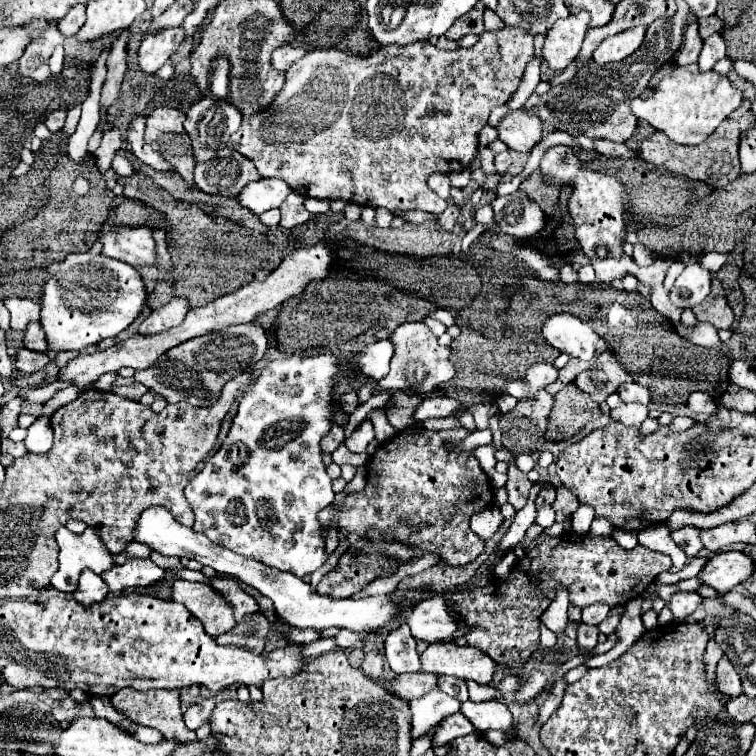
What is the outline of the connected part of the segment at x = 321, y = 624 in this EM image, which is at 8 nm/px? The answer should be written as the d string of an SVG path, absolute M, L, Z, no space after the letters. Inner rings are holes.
M151 506L147 510L141 512L141 516L137 518L137 524L133 528L133 540L147 544L151 550L163 554L163 556L179 556L179 558L189 558L189 560L197 560L203 566L211 566L217 574L225 574L229 578L241 580L253 588L257 588L263 596L273 600L275 612L289 622L291 626L297 628L315 628L315 630L325 630L331 626L339 626L339 628L349 628L355 632L363 632L365 636L363 640L367 640L371 634L375 632L385 632L389 626L395 624L397 616L403 616L401 610L397 610L395 606L405 608L409 602L413 602L415 598L419 598L417 594L413 594L411 598L403 598L399 594L393 596L365 596L359 600L351 600L351 598L341 598L341 600L333 600L329 596L319 596L317 592L311 590L309 582L303 582L301 578L289 574L289 572L281 572L277 568L269 568L257 560L239 556L227 548L221 548L217 544L213 544L205 534L195 532L189 526L179 524L173 514L167 508L161 506Z

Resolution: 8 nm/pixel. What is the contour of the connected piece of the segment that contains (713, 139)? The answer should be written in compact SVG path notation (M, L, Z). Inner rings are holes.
M725 118L717 130L713 132L713 136L709 136L709 140L697 144L697 146L683 146L683 144L675 144L673 140L665 138L665 132L653 132L647 140L643 140L639 154L643 156L643 160L665 168L673 174L681 174L687 178L701 178L703 182L709 182L715 188L715 172L725 176L725 184L735 180L741 174L739 168L739 156L737 156L737 146L739 146L739 122L733 118Z

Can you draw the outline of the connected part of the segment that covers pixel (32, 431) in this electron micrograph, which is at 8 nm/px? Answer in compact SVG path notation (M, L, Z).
M41 416L37 418L29 428L27 428L27 438L25 438L25 446L29 452L33 454L43 454L51 448L53 444L53 430L49 426L49 418Z

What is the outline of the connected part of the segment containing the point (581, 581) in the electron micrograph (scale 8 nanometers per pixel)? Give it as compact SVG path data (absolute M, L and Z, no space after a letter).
M563 534L557 536L541 546L535 546L525 552L525 558L517 562L511 568L511 580L509 582L499 582L493 580L493 586L487 584L485 588L463 588L451 594L449 606L471 626L475 626L473 632L465 634L467 644L475 646L483 652L487 652L497 664L507 664L511 668L523 666L533 650L539 648L539 616L547 610L551 600L555 598L555 588L559 584L567 586L569 590L569 600L581 608L591 606L595 602L611 604L611 606L623 606L633 598L639 598L651 584L653 580L665 572L671 570L673 562L669 556L661 552L653 552L645 546L635 546L633 550L623 550L611 536L607 538L591 538L589 534Z

